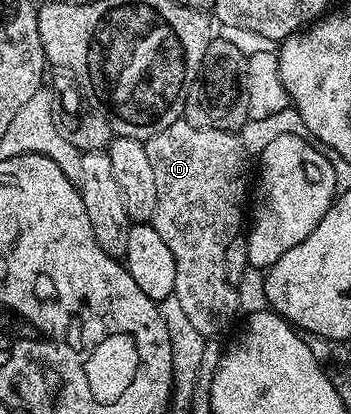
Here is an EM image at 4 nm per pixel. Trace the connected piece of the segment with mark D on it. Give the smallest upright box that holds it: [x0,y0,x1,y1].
[145,119,249,338]

